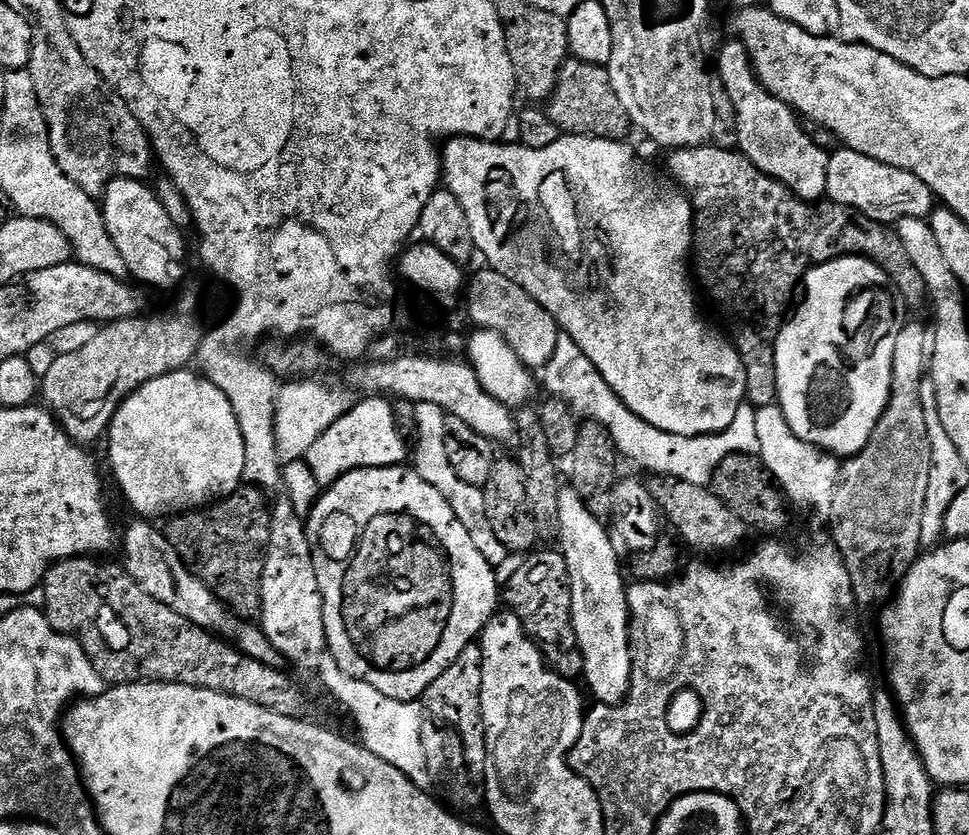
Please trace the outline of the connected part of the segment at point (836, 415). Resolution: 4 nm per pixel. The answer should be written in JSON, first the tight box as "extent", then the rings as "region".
{"extent":[775,256,898,458],"region":[[[840,256],[837,260],[831,260],[825,264],[820,264],[816,268],[811,268],[802,281],[802,292],[803,288],[804,301],[801,302],[800,309],[797,312],[795,309],[791,313],[790,319],[780,329],[780,334],[775,342],[778,407],[783,410],[790,430],[794,430],[794,434],[798,438],[802,438],[802,442],[812,444],[815,448],[822,449],[823,452],[830,452],[837,458],[852,457],[859,454],[866,446],[876,423],[882,418],[883,412],[887,408],[888,400],[891,397],[891,363],[893,362],[894,344],[898,329],[896,304],[892,301],[894,292],[890,287],[887,274],[873,260],[867,260],[864,256]]]}

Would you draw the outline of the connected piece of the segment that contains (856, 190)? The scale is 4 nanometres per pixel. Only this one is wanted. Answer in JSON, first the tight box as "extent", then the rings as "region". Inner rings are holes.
{"extent":[826,147,934,226],"region":[[[845,147],[829,155],[826,196],[833,204],[850,206],[866,214],[866,218],[874,218],[880,224],[889,226],[895,225],[902,218],[922,220],[931,217],[934,207],[932,191],[926,186],[926,182],[922,182],[922,178],[914,178],[914,174],[906,170],[886,166],[874,158],[866,158],[866,154],[858,154]]]}

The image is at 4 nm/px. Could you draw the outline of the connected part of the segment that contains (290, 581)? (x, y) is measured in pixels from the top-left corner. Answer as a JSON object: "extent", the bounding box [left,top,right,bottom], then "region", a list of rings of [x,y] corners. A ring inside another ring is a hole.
{"extent":[260,498,327,673],"region":[[[286,498],[271,507],[270,542],[262,576],[260,625],[285,661],[302,672],[315,673],[327,651],[324,603],[313,566],[305,519]]]}

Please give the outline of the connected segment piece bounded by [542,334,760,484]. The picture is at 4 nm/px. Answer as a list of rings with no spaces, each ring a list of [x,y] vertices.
[[[560,335],[558,344],[554,346],[554,354],[550,354],[550,362],[546,362],[546,366],[542,370],[544,376],[544,384],[542,380],[542,388],[548,391],[547,395],[553,400],[561,400],[571,406],[577,417],[583,418],[585,421],[593,420],[602,426],[606,426],[606,430],[610,434],[610,438],[614,442],[617,453],[621,457],[624,456],[628,460],[633,460],[640,468],[645,468],[648,474],[658,476],[673,476],[682,482],[694,482],[695,484],[704,484],[705,481],[713,475],[716,467],[719,466],[722,454],[740,453],[742,455],[756,456],[760,451],[758,446],[758,426],[756,425],[756,409],[751,404],[745,402],[738,406],[738,414],[734,414],[734,422],[730,422],[730,426],[724,432],[719,433],[715,438],[709,439],[699,448],[697,441],[690,436],[675,436],[666,430],[658,430],[658,426],[650,426],[650,422],[646,422],[642,418],[638,418],[638,414],[634,414],[634,410],[630,410],[622,402],[622,398],[618,398],[618,394],[614,394],[614,390],[610,390],[610,386],[606,382],[606,378],[602,378],[602,374],[594,366],[594,362],[590,362],[590,358],[586,358],[586,354],[582,354],[582,350],[578,346],[578,342],[574,342],[574,338],[566,335]]]

